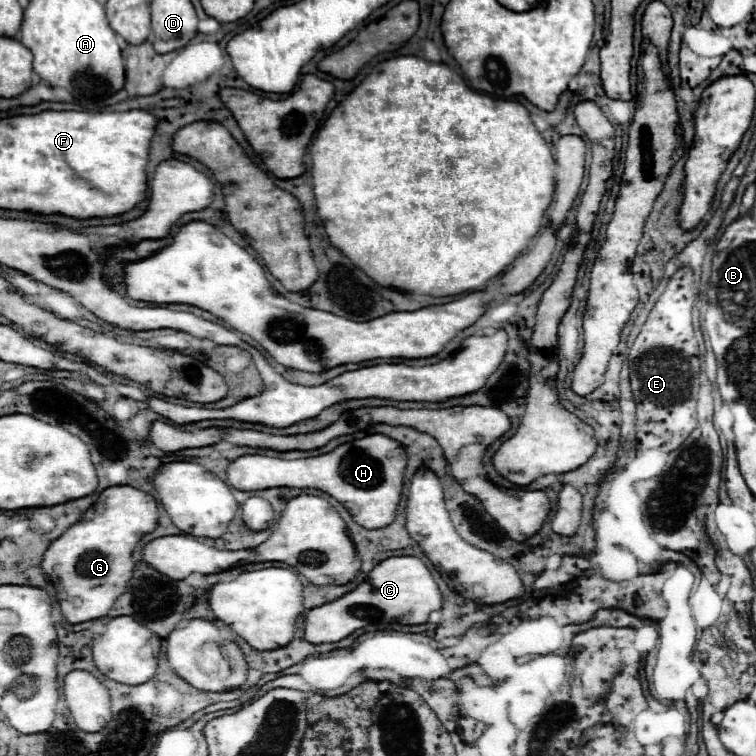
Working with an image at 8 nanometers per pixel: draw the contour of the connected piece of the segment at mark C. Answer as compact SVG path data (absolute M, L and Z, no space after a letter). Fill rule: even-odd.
M393 556L379 562L369 576L351 592L323 606L311 608L305 614L305 640L311 644L339 642L359 628L377 622L399 624L425 624L433 610L443 606L441 592L433 580L429 568L415 556Z

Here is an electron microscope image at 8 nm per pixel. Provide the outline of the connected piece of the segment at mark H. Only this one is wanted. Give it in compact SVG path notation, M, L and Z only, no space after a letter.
M369 434L361 440L347 442L337 446L333 452L313 456L313 458L301 458L301 460L283 460L263 454L247 454L237 460L233 460L227 468L227 482L237 490L265 490L275 486L289 486L289 488L317 488L321 492L327 492L337 502L341 502L353 516L353 520L363 528L385 528L393 522L397 504L401 500L401 488L403 488L403 470L405 470L405 450L395 440L389 440L381 434Z

